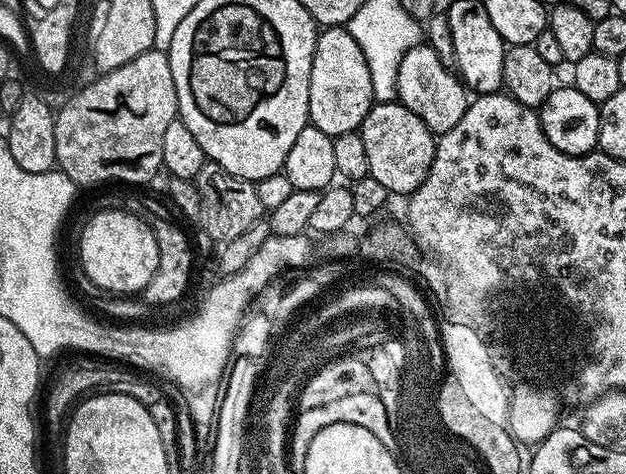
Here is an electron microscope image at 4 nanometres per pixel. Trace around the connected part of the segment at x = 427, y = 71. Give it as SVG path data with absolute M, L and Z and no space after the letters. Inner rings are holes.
M422 43L407 51L403 63L399 63L397 100L415 111L434 135L440 135L451 131L451 127L463 119L471 97L460 76L453 69L443 67L443 59L439 59L437 52L428 43Z

